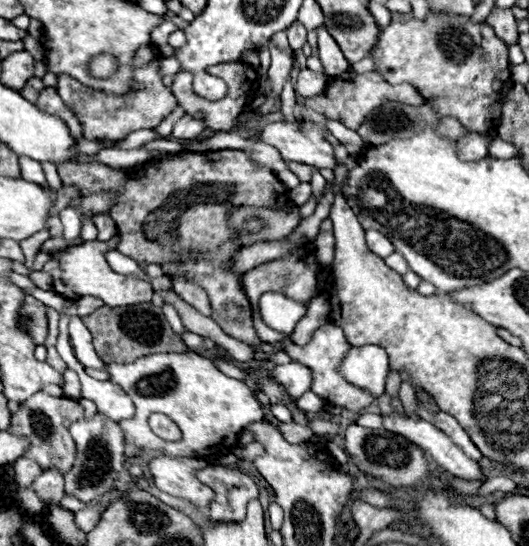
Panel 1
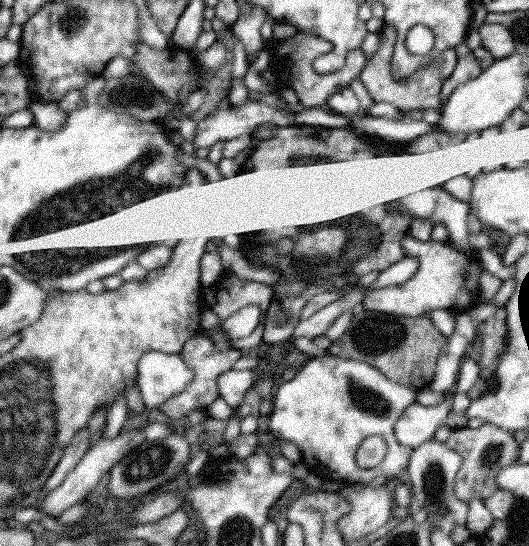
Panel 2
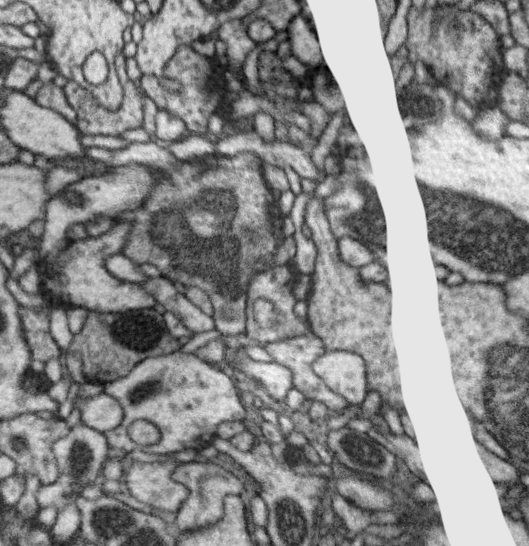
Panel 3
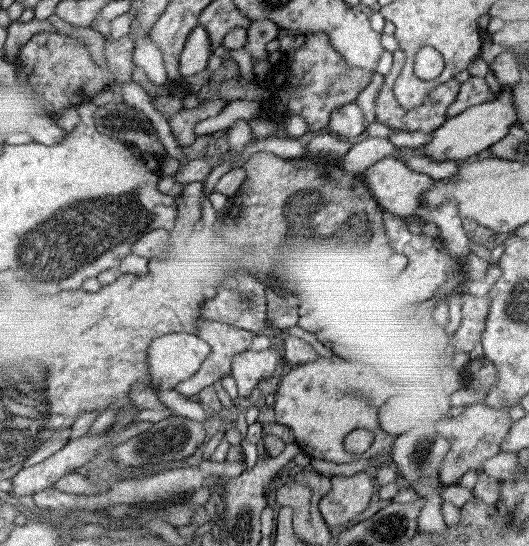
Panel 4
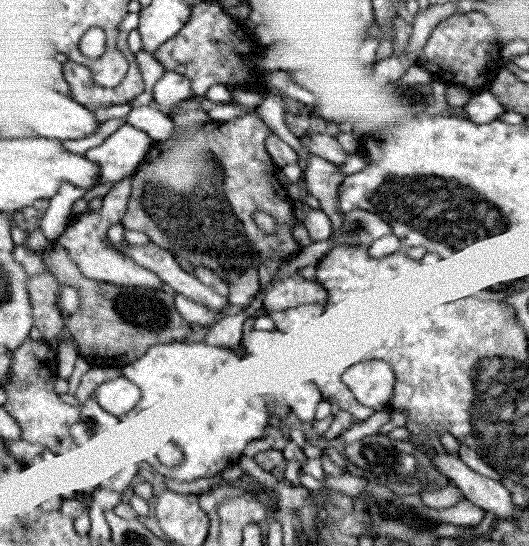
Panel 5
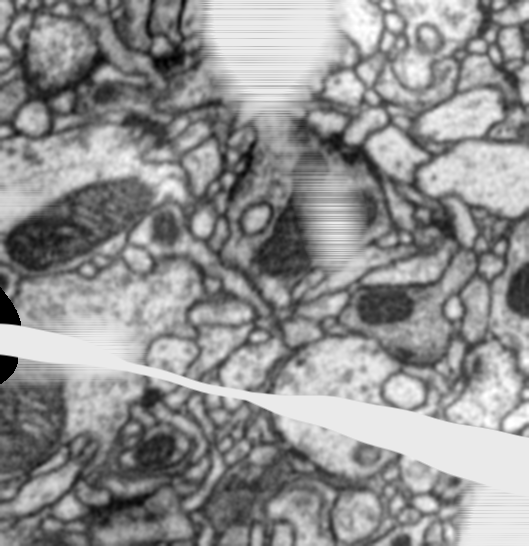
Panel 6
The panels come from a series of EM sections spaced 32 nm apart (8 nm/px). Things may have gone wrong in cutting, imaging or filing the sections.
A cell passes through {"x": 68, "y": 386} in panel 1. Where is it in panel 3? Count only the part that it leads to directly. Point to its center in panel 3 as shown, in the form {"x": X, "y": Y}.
{"x": 59, "y": 390}

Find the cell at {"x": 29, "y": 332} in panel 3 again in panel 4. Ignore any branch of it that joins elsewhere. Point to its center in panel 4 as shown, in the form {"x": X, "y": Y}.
{"x": 474, "y": 309}

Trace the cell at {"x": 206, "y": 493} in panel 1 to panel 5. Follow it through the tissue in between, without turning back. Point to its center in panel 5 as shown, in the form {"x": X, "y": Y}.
{"x": 179, "y": 515}

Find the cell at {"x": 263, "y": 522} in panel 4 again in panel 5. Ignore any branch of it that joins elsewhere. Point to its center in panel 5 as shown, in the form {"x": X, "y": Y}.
{"x": 275, "y": 534}

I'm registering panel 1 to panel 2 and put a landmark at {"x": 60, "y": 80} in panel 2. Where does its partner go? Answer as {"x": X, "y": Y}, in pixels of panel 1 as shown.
{"x": 468, "y": 105}

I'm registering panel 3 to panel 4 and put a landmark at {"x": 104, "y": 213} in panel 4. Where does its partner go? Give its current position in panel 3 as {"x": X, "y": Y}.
{"x": 448, "y": 208}

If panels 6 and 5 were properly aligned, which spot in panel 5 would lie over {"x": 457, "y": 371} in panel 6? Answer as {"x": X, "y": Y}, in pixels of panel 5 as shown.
{"x": 66, "y": 371}

